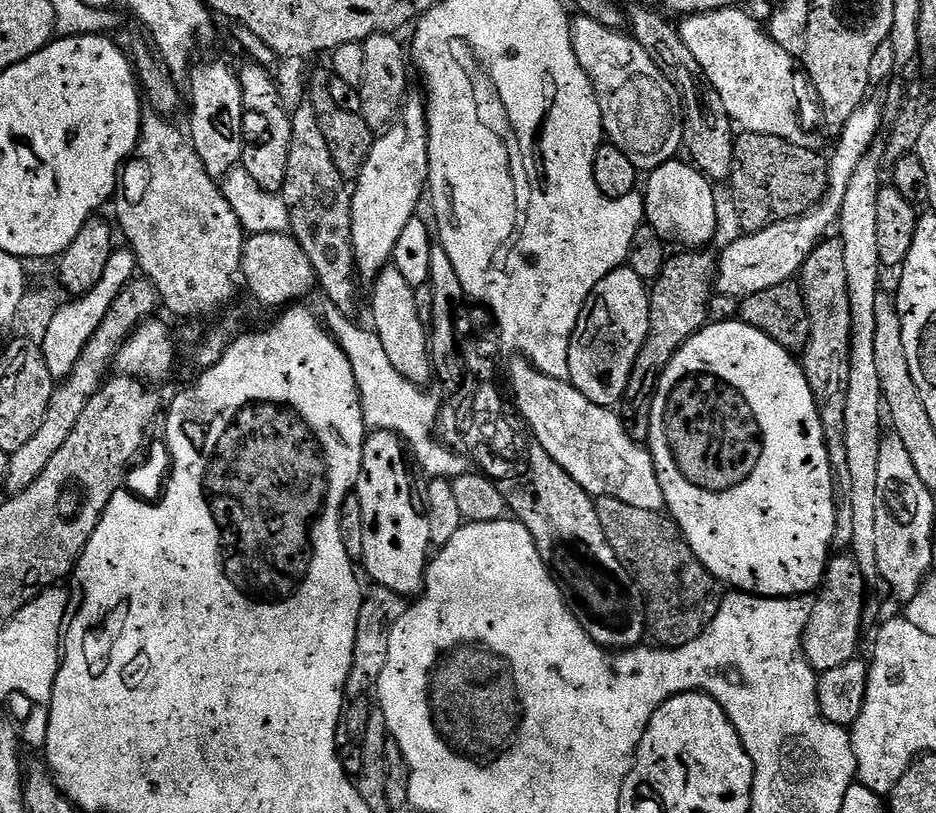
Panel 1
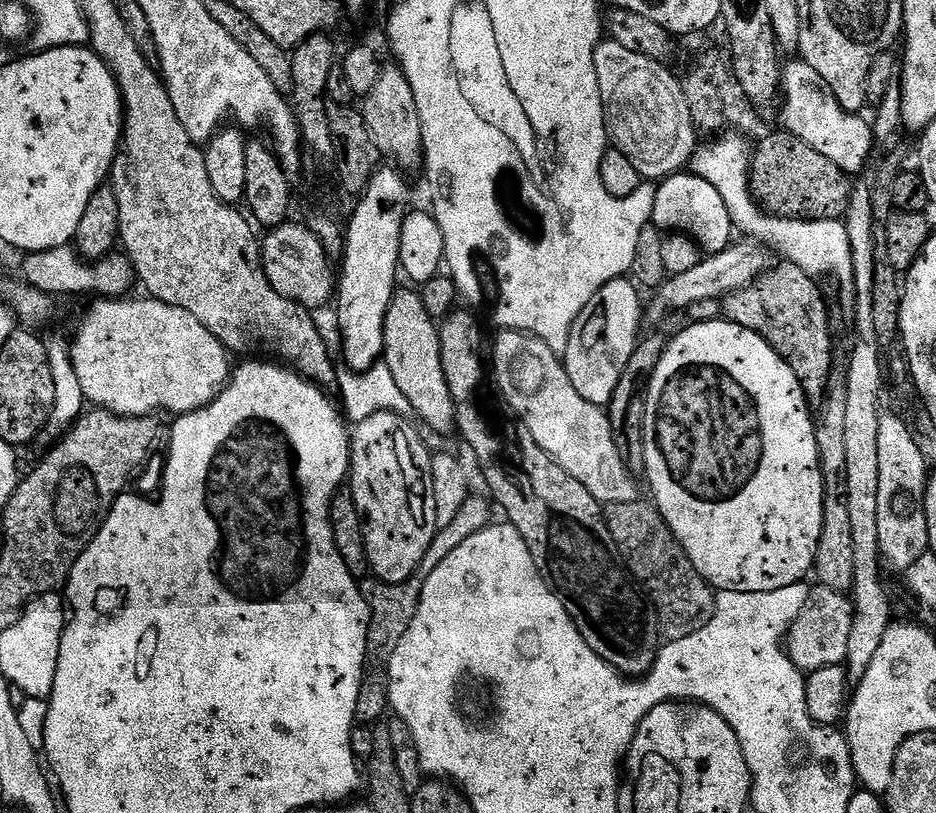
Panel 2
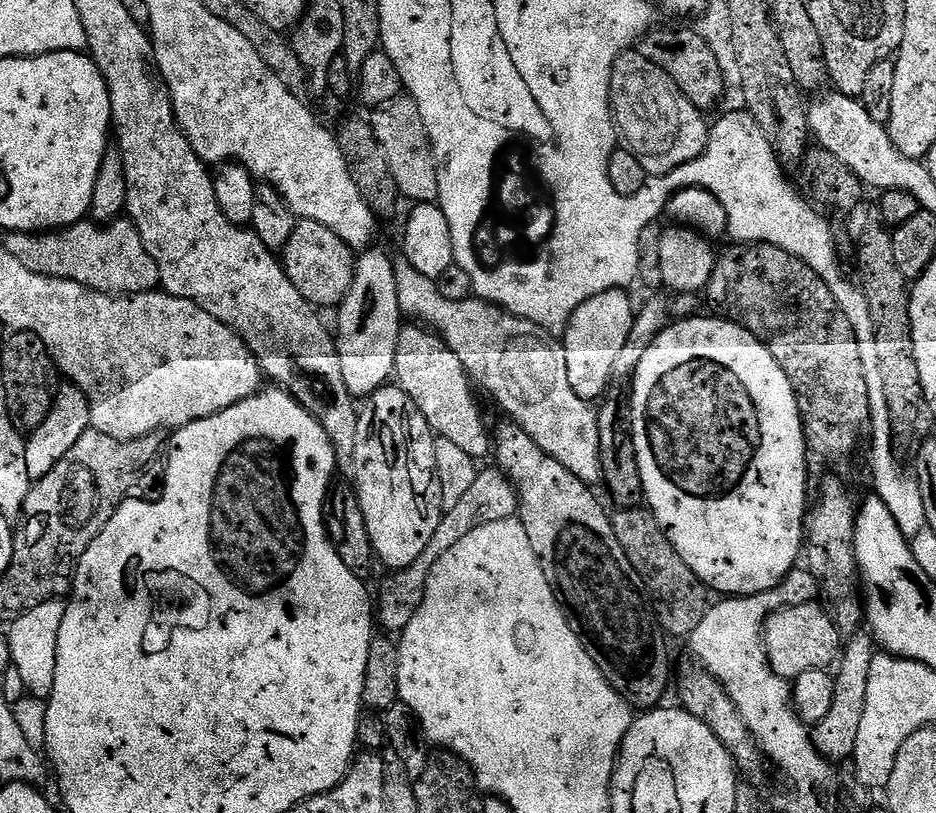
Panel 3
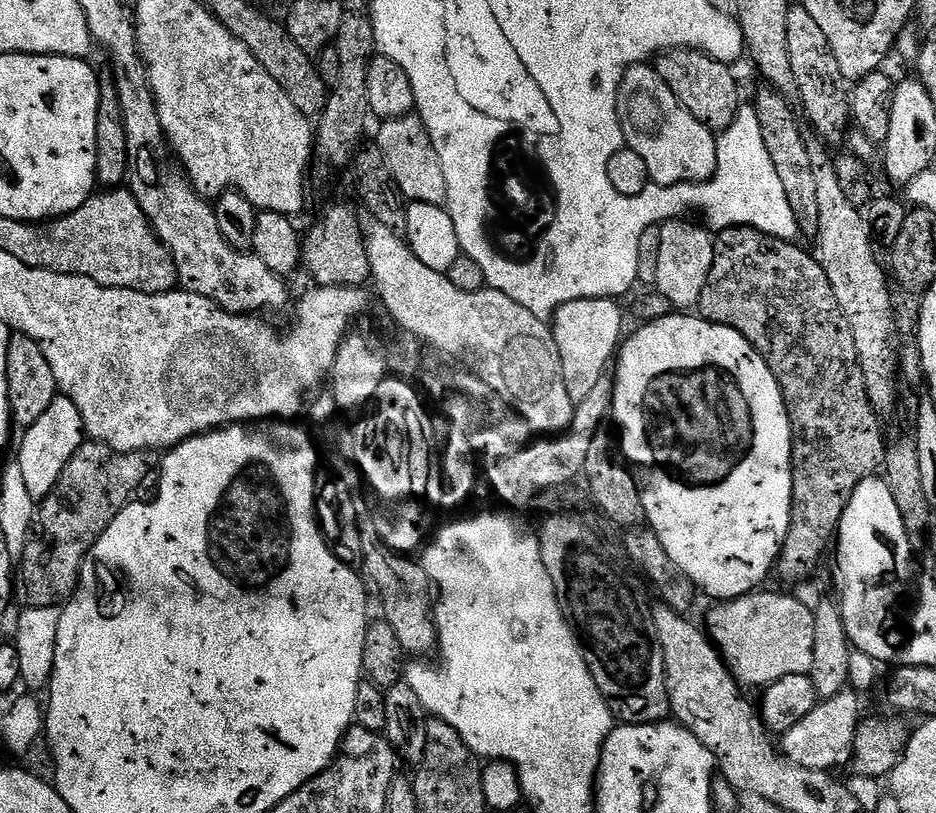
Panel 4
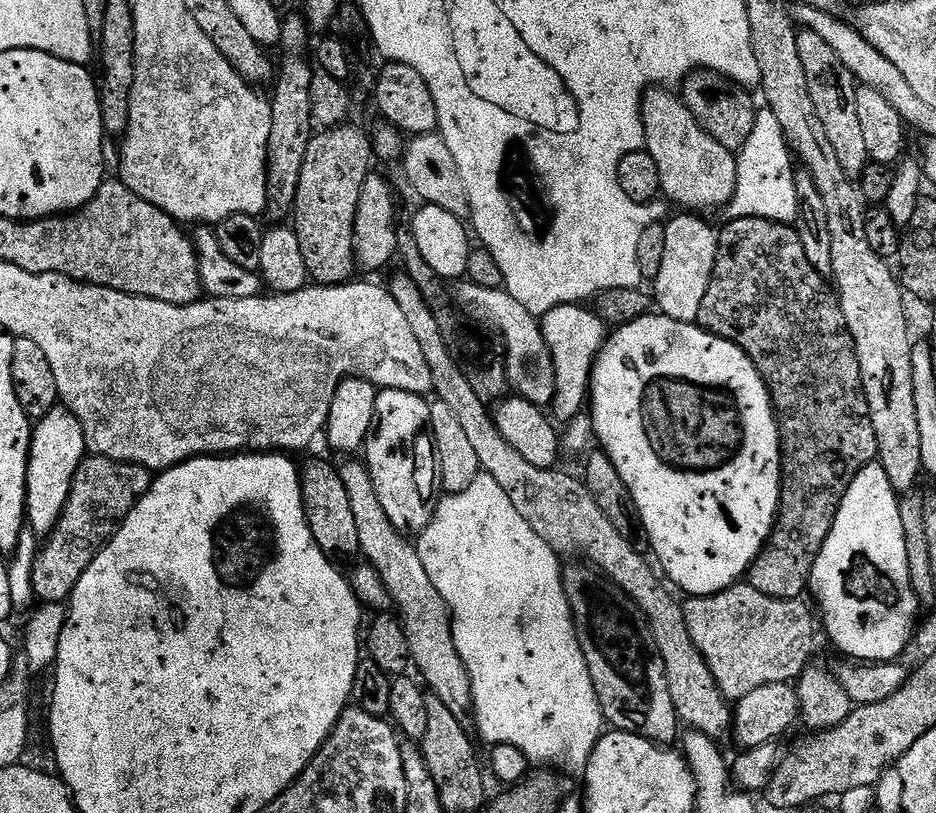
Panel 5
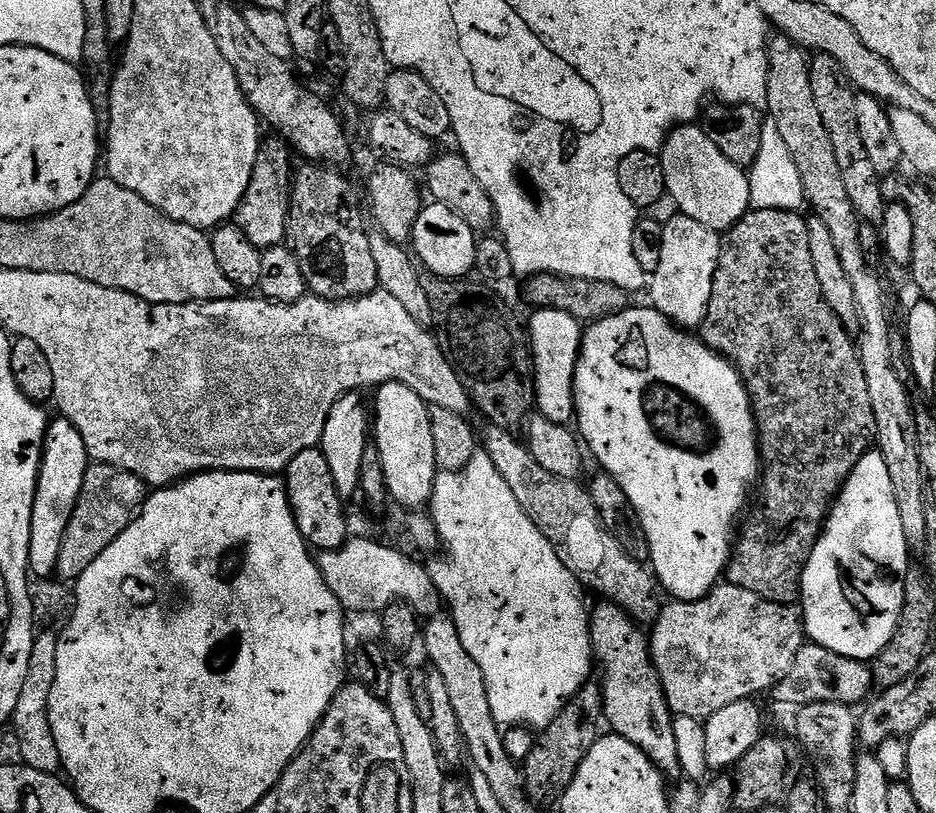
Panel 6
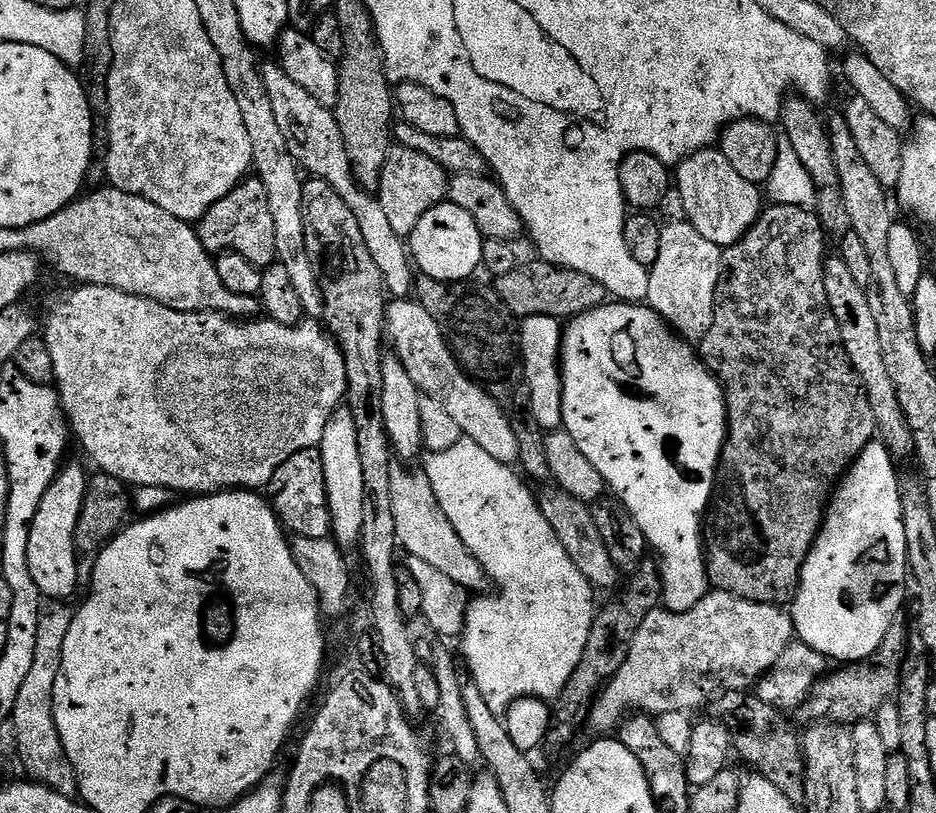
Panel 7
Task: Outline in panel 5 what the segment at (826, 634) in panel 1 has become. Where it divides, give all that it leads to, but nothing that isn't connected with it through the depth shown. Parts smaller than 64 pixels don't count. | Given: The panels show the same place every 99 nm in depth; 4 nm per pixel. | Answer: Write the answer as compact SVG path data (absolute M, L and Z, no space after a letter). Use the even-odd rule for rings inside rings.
M747 582L713 596L693 596L683 601L690 638L694 638L694 646L698 646L729 702L741 700L758 686L795 681L809 667L818 624L813 609L804 603L803 599L770 598Z

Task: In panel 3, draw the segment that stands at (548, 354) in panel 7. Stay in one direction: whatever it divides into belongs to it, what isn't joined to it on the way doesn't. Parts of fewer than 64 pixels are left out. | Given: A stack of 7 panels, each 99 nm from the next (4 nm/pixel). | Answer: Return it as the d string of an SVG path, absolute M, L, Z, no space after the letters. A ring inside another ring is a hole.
M615 288L582 302L563 329L566 378L570 378L570 386L574 386L574 394L578 394L578 398L596 402L609 391L614 354L620 349L620 344L626 342L634 315L634 304L632 308L632 300L626 293Z

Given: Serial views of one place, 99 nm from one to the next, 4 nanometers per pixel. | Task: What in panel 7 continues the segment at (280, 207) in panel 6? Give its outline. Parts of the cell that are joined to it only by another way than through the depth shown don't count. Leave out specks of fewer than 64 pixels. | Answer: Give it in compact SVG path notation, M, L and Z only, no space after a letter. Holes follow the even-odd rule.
M259 178L245 179L233 192L226 194L226 198L214 202L214 206L210 206L208 213L198 221L198 231L207 252L237 252L261 270L277 263L274 214L270 214L270 198Z

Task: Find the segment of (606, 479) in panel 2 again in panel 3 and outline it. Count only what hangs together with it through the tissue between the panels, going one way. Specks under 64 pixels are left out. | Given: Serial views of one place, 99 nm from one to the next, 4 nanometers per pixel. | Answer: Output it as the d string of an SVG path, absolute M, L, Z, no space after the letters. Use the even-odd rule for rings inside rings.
M406 262L395 265L396 290L400 311L405 317L413 316L413 321L427 326L446 342L448 349L462 362L464 371L480 384L500 403L507 419L516 424L534 440L543 452L555 457L570 474L574 474L583 484L596 486L601 483L600 443L598 442L597 409L589 401L574 394L570 378L566 378L566 354L564 345L556 340L551 331L539 328L534 322L511 316L496 304L487 300L469 298L462 301L447 301L438 292L435 280L426 278Z

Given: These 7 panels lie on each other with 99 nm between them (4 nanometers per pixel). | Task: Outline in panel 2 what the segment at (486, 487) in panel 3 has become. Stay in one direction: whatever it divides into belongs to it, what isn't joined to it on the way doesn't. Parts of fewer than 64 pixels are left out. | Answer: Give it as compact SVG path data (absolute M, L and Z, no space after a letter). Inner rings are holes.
M468 495L466 502L462 502L462 510L458 510L458 514L451 520L450 526L437 531L418 566L418 570L414 570L414 574L409 580L401 584L391 584L375 578L368 578L363 581L362 591L370 606L367 650L373 661L376 659L380 662L386 662L397 649L402 638L405 637L410 622L416 619L416 611L420 605L422 590L426 586L426 578L430 578L430 574L434 570L438 570L438 562L444 561L449 554L454 554L454 550L458 550L458 546L462 546L462 542L466 542L466 538L470 538L470 534L478 534L483 528L487 528L489 524L493 523L493 505L490 503L489 497L484 496Z

